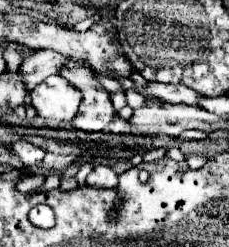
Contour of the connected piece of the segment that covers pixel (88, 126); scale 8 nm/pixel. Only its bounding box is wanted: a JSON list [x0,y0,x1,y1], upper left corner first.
[62,65,116,133]

